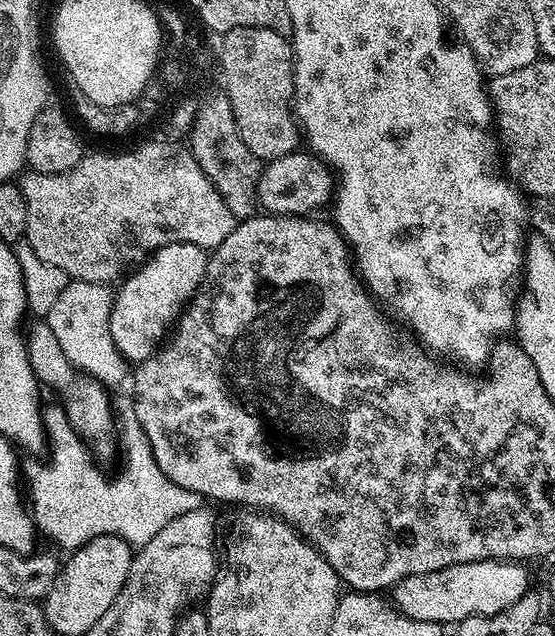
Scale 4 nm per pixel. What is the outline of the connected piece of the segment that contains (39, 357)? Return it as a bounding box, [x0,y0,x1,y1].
[24,319,116,448]

